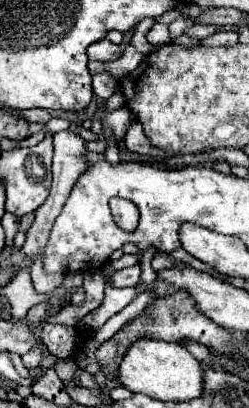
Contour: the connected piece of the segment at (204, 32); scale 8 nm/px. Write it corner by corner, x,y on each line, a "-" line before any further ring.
196,24
190,28
187,28
184,33
188,36
193,36
193,38
197,38
198,40
203,40
210,35
214,34
219,30
219,26
216,25
201,25

